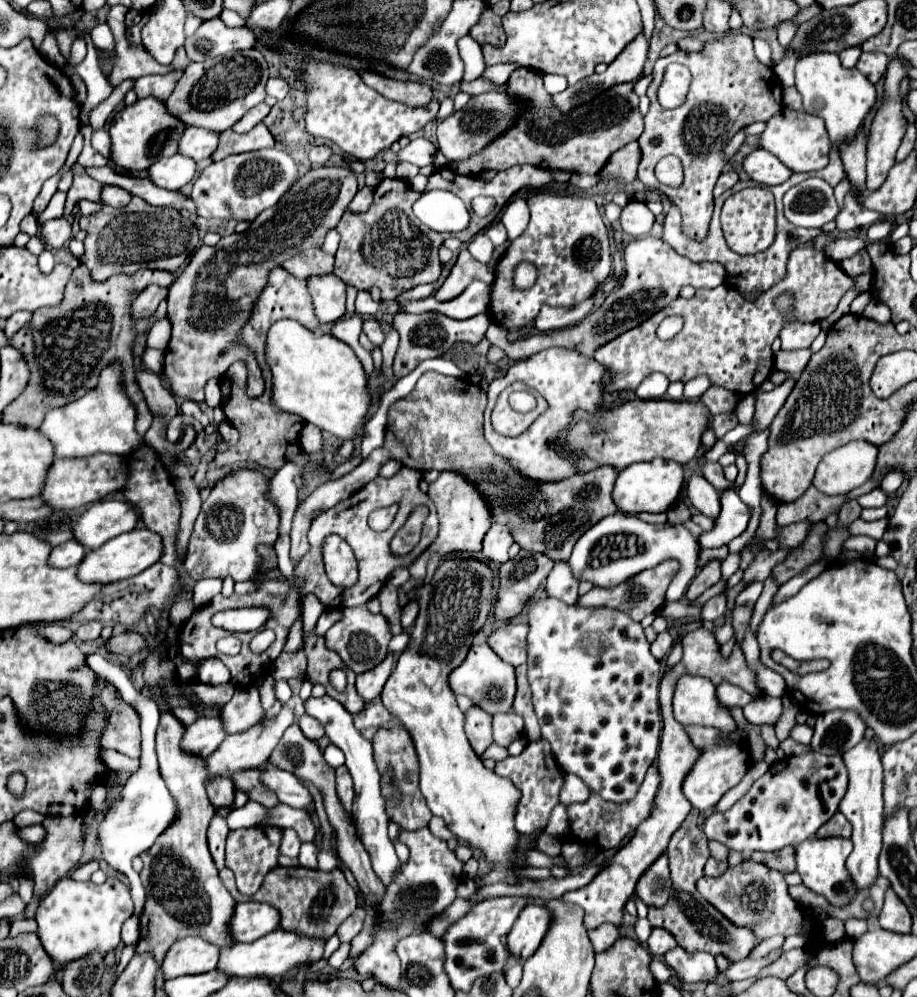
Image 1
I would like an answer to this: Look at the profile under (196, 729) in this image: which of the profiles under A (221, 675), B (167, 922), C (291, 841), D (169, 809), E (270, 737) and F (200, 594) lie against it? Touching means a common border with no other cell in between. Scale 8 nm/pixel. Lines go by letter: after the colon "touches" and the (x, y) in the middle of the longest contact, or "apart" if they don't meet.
A: apart
B: touches (183, 750)
C: apart
D: apart
E: touches (215, 748)
F: apart

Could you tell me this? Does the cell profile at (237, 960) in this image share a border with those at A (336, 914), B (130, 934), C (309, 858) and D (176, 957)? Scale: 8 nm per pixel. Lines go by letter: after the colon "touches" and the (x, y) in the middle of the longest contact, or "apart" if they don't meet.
A: touches (302, 935)
B: apart
C: apart
D: touches (218, 958)

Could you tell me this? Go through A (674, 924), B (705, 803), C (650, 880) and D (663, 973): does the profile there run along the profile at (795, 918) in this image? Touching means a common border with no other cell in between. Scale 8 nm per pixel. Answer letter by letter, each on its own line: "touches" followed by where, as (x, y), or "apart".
A: touches (722, 912)
B: apart
C: apart
D: apart

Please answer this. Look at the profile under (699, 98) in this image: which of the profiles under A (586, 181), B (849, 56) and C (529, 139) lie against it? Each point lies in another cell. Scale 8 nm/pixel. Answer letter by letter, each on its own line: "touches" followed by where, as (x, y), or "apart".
A: apart
B: apart
C: touches (643, 128)

